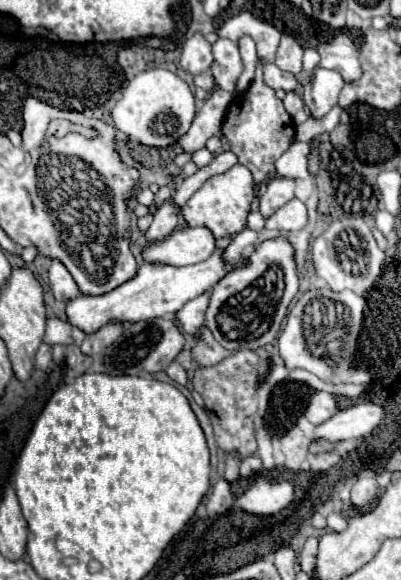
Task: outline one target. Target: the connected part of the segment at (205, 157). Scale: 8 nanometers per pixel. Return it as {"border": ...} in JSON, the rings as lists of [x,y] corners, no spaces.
{"border":[[[200,149],[200,151],[196,151],[196,153],[192,153],[190,155],[190,161],[196,165],[196,167],[206,167],[210,161],[212,161],[212,153],[210,151],[206,151],[206,149]]]}

